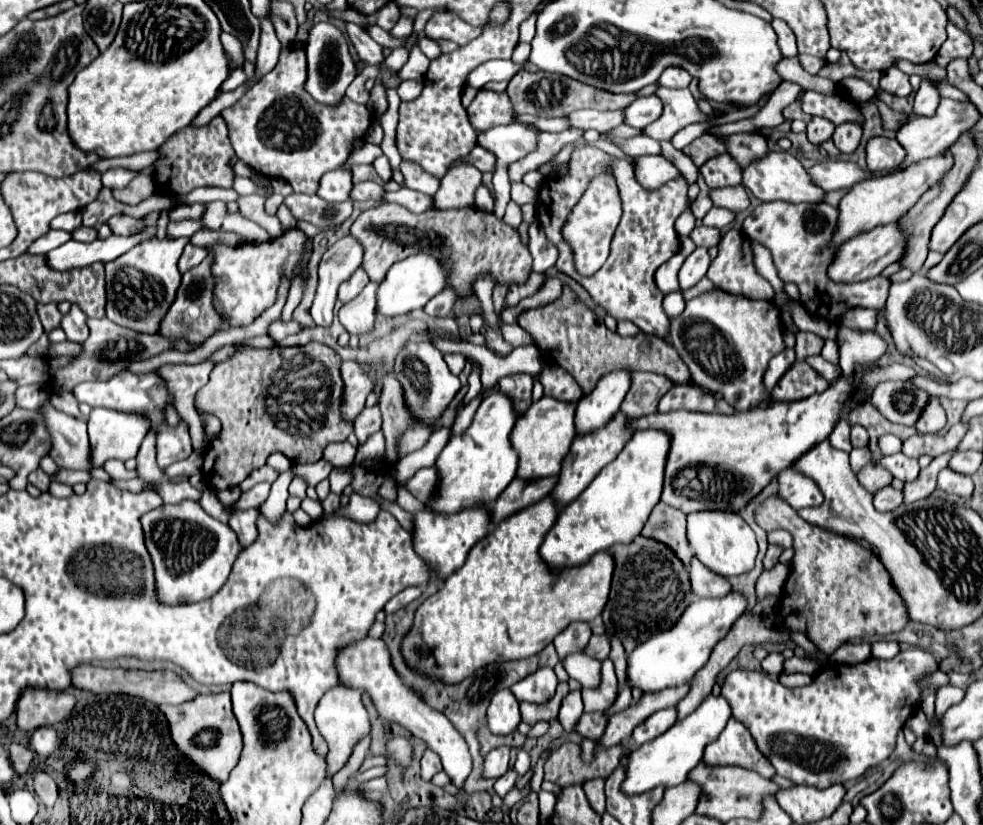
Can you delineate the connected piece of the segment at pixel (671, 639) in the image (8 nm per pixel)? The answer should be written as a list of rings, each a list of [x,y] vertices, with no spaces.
[[[728,593],[720,599],[696,599],[680,617],[680,621],[664,633],[654,635],[638,645],[628,657],[628,685],[642,693],[656,693],[668,687],[690,683],[692,677],[706,665],[712,647],[728,633],[734,621],[744,613],[746,599],[738,593]]]

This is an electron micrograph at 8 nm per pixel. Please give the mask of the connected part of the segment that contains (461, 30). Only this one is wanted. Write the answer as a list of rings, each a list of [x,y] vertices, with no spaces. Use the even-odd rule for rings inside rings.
[[[450,13],[436,15],[434,19],[428,19],[428,23],[426,23],[426,35],[430,39],[450,39],[459,46],[466,45],[480,33],[482,33],[482,27],[468,25],[466,21],[458,19],[456,15],[450,15]]]

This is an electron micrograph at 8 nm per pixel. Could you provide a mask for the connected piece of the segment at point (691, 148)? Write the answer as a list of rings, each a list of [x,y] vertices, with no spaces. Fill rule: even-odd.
[[[710,133],[700,135],[688,147],[684,147],[684,153],[692,157],[692,161],[696,163],[696,167],[700,167],[702,163],[706,163],[710,157],[722,155],[726,151],[728,151],[726,139],[720,137],[720,135],[710,135]]]

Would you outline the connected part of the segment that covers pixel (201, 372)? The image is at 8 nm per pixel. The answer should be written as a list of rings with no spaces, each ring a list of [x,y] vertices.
[[[204,361],[198,365],[162,365],[160,375],[168,381],[168,389],[172,389],[172,395],[176,399],[176,409],[182,413],[184,419],[190,423],[190,437],[194,451],[204,453],[208,447],[208,439],[202,433],[200,419],[194,407],[194,395],[200,387],[208,383],[208,375],[214,369],[212,361]]]

